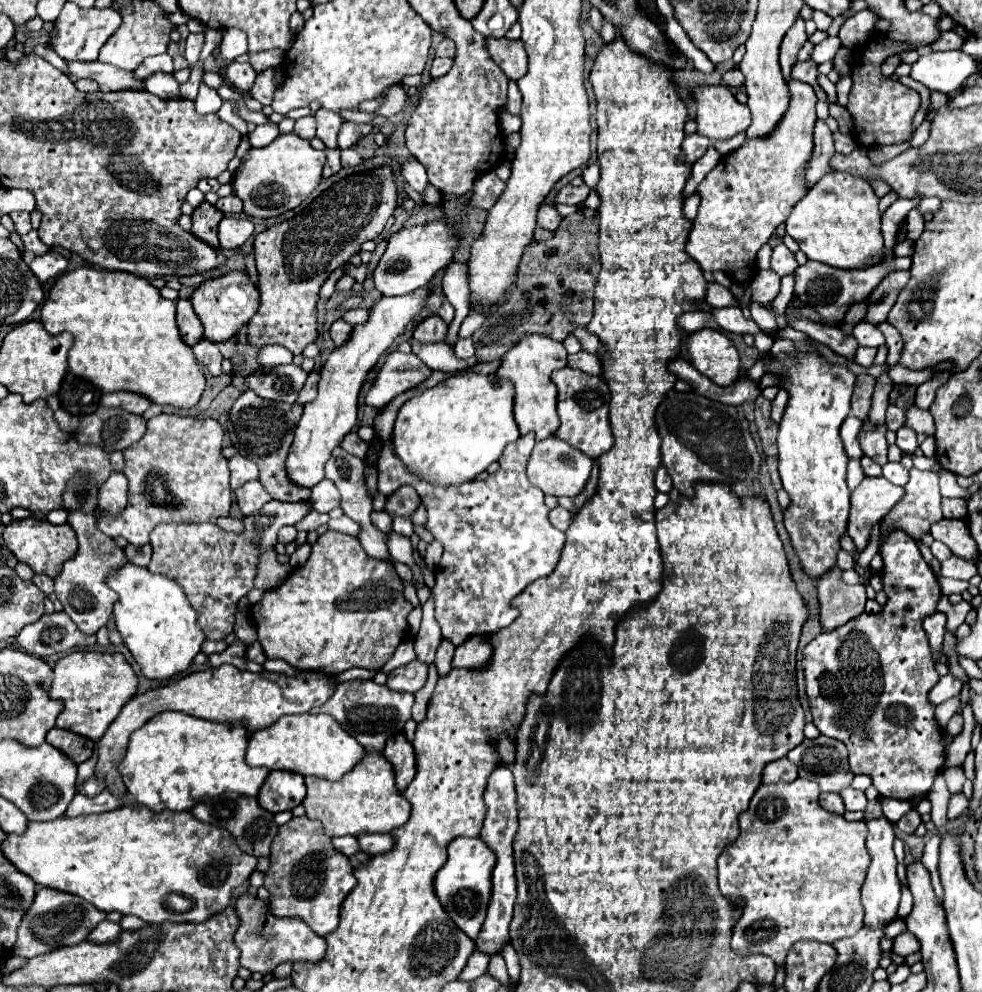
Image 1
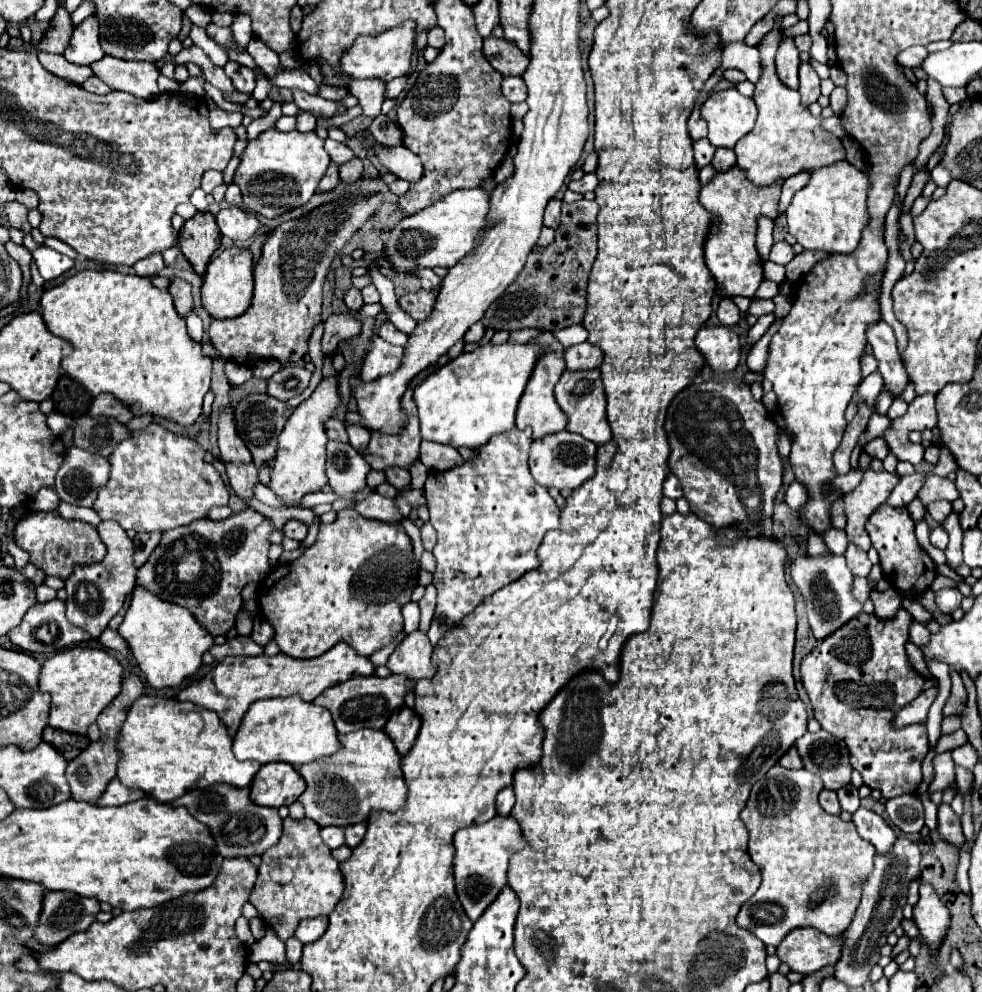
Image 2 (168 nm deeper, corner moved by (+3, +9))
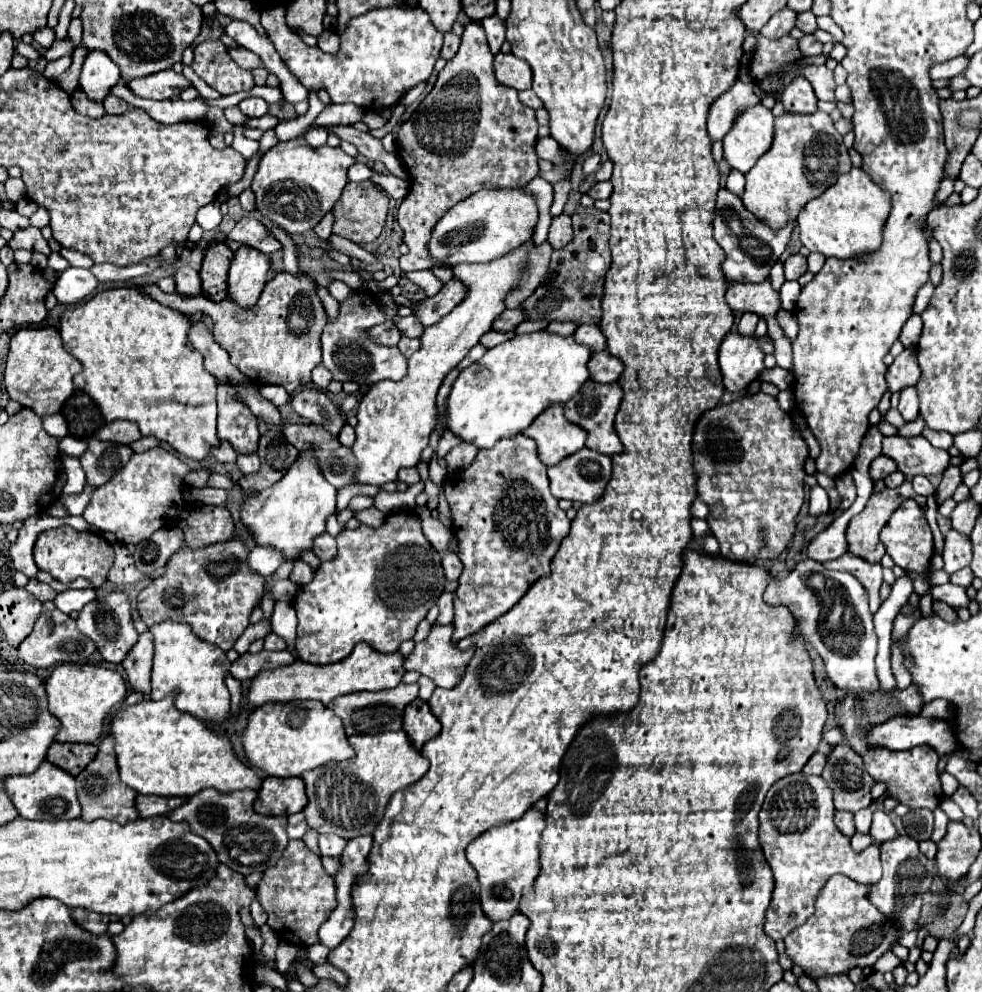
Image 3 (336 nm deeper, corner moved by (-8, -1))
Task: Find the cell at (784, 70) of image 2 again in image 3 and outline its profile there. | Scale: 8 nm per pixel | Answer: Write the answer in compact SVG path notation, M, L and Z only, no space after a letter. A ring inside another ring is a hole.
M797 77L781 93L781 103L783 103L787 113L795 113L795 115L807 115L807 113L817 111L817 97L813 93L813 87L803 77Z

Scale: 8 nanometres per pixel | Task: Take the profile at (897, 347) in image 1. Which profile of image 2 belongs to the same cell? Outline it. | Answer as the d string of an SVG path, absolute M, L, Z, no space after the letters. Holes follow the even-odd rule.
M872 439L870 443L866 443L864 451L870 455L870 457L878 457L878 459L884 459L886 453L888 453L888 445L884 439Z

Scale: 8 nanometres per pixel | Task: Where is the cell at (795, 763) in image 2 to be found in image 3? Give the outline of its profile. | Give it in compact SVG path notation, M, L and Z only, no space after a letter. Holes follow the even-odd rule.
M819 749L819 751L807 761L807 765L803 767L803 773L805 773L805 775L821 775L825 763L827 763L827 753L825 753L823 749Z

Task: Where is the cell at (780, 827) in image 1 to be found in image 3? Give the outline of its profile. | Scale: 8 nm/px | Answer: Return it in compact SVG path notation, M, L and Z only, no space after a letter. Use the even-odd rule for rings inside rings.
M787 775L779 779L765 797L759 813L759 841L775 875L775 891L765 923L765 933L773 941L785 939L795 927L807 921L813 913L817 893L831 875L841 873L863 885L873 885L881 879L879 847L873 843L863 853L855 853L849 839L835 827L833 815L833 791L827 787L827 781L817 775Z

